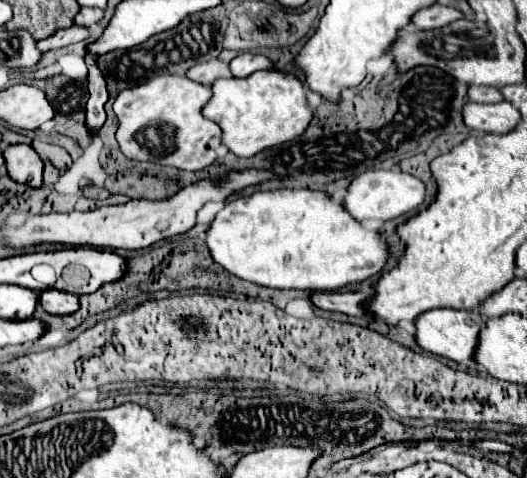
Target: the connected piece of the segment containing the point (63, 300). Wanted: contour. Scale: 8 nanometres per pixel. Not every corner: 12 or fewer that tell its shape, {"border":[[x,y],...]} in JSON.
{"border":[[43,291],[39,303],[47,313],[67,315],[79,309],[79,297]]}

